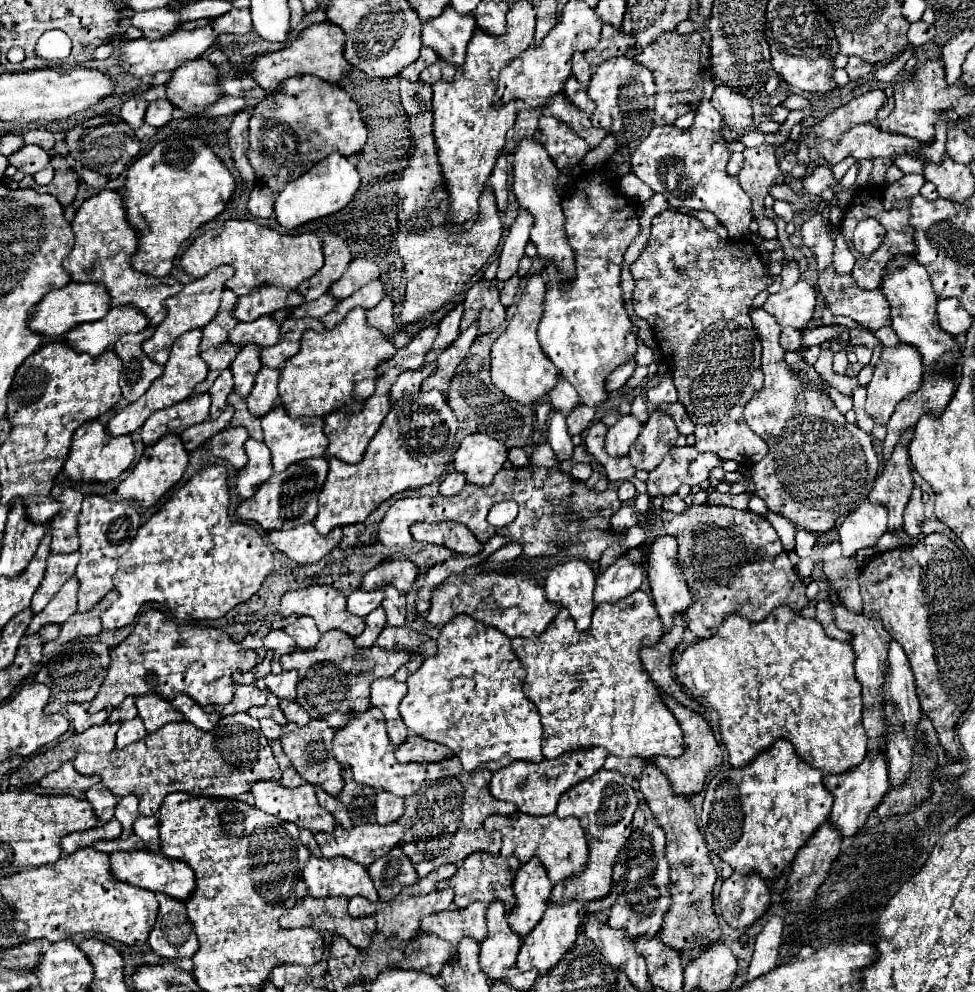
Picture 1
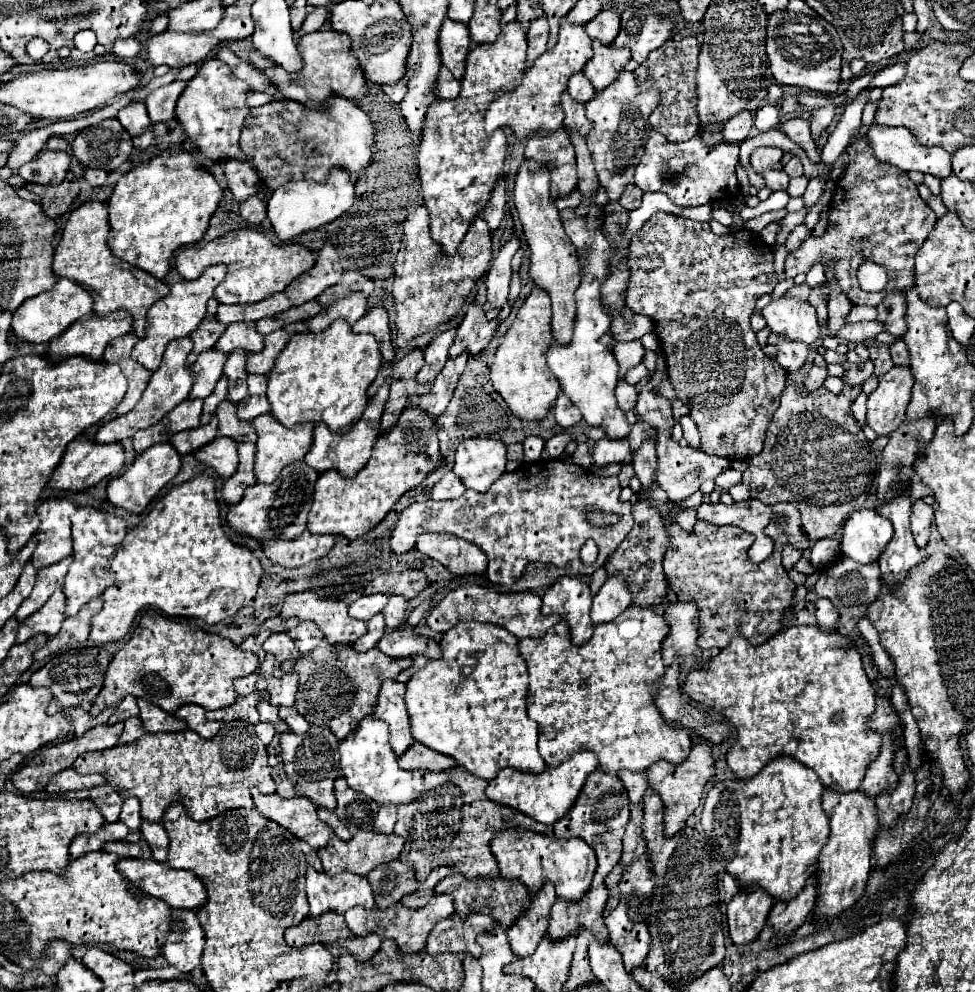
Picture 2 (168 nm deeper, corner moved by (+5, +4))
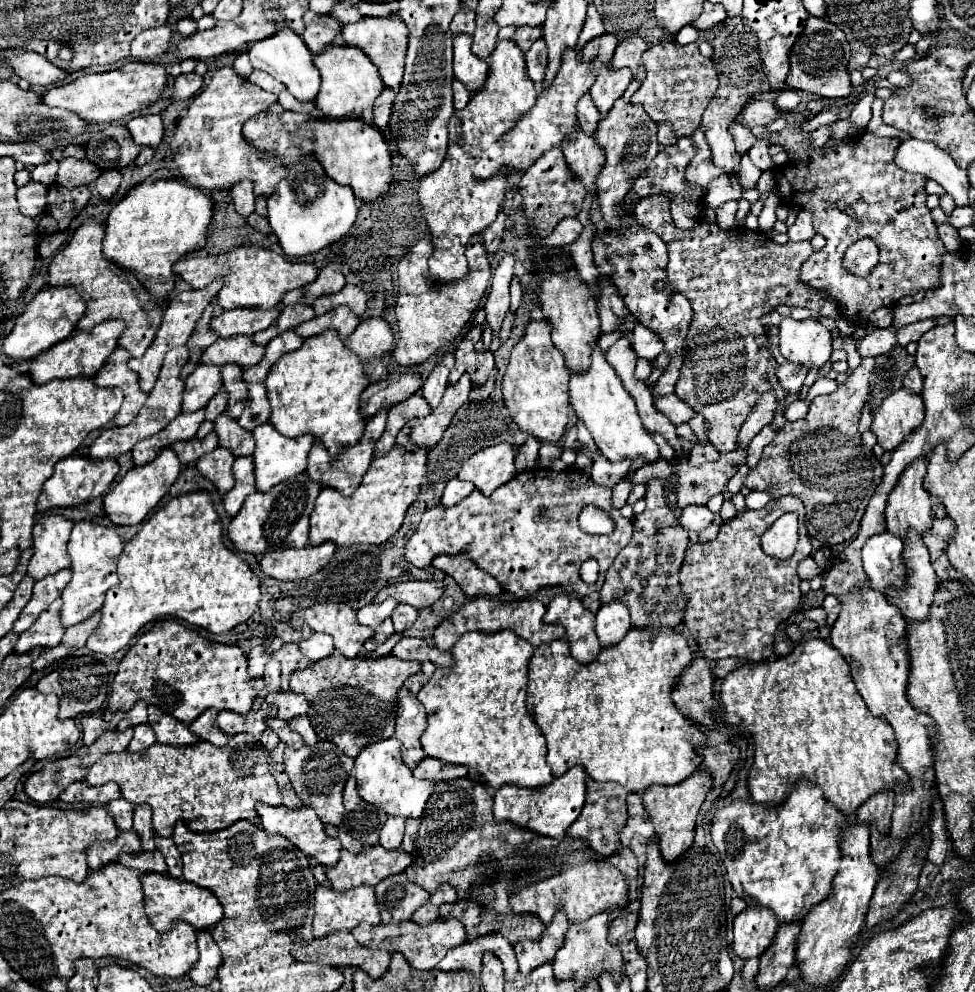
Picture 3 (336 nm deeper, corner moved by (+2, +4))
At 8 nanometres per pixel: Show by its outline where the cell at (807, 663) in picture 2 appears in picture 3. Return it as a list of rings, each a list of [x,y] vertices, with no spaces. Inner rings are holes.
[[[811,639],[811,641],[801,641],[791,655],[787,657],[781,657],[773,663],[747,663],[743,667],[739,667],[737,671],[729,673],[721,685],[721,703],[723,703],[723,719],[725,723],[733,723],[733,725],[743,725],[749,729],[749,733],[753,735],[753,741],[755,741],[755,763],[749,771],[749,793],[753,797],[755,803],[763,803],[763,805],[769,805],[769,807],[775,807],[775,805],[781,805],[789,793],[795,789],[795,785],[805,779],[805,781],[811,781],[815,783],[817,787],[823,789],[823,795],[825,799],[829,801],[829,805],[833,805],[835,809],[839,809],[841,813],[845,813],[847,817],[853,817],[857,813],[857,809],[861,807],[861,803],[865,803],[873,793],[879,793],[879,791],[893,791],[893,785],[899,781],[903,785],[909,785],[909,777],[905,773],[905,769],[901,769],[897,765],[897,741],[895,741],[895,733],[893,729],[889,727],[887,721],[881,721],[877,717],[873,717],[865,705],[865,701],[861,699],[861,695],[857,693],[855,685],[853,685],[853,677],[851,677],[851,667],[847,663],[847,659],[837,651],[833,649],[833,645],[825,643],[823,639]]]

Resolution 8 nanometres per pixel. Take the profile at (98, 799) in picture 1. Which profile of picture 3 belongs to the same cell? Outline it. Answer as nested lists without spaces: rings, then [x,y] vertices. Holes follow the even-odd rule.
[[[115,799],[107,805],[109,813],[113,815],[119,831],[129,831],[133,827],[133,803],[125,801],[125,799]]]

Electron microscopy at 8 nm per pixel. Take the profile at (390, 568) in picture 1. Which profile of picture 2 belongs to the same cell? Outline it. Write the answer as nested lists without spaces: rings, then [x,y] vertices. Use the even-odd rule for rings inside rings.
[[[406,569],[402,573],[376,575],[364,589],[364,593],[386,593],[404,595],[406,599],[416,597],[426,587],[426,575],[420,569]]]

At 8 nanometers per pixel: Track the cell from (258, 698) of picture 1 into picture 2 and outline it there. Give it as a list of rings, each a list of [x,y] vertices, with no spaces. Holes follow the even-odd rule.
[[[254,691],[250,695],[244,695],[244,697],[238,697],[236,703],[220,709],[220,711],[212,711],[210,713],[210,719],[220,719],[220,721],[232,721],[232,719],[242,719],[242,721],[248,721],[248,723],[258,723],[258,701],[260,701],[262,693],[260,691]]]

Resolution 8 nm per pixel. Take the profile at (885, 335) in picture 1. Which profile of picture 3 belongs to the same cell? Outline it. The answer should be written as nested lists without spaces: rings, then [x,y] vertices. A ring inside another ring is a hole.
[[[913,367],[913,369],[907,373],[907,377],[905,377],[903,385],[905,385],[905,389],[909,389],[911,393],[921,395],[921,389],[923,389],[923,379],[921,379],[921,375],[919,375],[919,369],[917,369],[917,367]]]

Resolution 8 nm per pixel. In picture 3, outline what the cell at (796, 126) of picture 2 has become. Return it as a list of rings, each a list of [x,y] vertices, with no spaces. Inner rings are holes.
[[[819,127],[817,131],[811,133],[811,141],[813,141],[813,145],[817,145],[817,147],[823,147],[829,139],[831,139],[831,129],[829,129],[829,127]]]

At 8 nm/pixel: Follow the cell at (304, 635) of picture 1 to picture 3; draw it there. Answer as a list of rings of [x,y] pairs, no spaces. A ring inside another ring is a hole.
[[[313,633],[309,639],[303,639],[299,643],[299,649],[303,651],[303,655],[307,655],[311,661],[319,661],[325,657],[331,657],[335,653],[333,647],[333,639],[329,635],[323,633]]]

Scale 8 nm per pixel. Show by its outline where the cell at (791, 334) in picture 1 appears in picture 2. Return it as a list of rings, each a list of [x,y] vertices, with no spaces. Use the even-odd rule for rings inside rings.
[[[770,333],[768,343],[778,349],[776,361],[780,363],[780,367],[784,367],[790,373],[798,371],[806,363],[806,359],[808,359],[810,347],[806,343],[802,343],[802,341],[788,341],[786,337]]]

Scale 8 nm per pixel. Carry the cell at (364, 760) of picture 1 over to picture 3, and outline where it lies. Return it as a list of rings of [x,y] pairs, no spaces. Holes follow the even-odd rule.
[[[399,739],[379,741],[377,745],[365,747],[355,759],[353,775],[357,779],[357,791],[363,801],[383,809],[387,815],[403,817],[403,819],[417,819],[423,813],[425,803],[433,793],[433,785],[435,785],[433,781],[415,779],[413,771],[401,759]]]

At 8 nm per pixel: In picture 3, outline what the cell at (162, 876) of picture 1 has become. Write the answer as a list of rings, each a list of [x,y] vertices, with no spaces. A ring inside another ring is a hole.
[[[149,873],[149,877],[141,877],[141,883],[145,891],[145,915],[149,917],[149,921],[159,933],[169,931],[177,921],[185,921],[195,931],[203,931],[203,929],[213,929],[217,921],[223,919],[221,903],[207,889],[157,873]]]

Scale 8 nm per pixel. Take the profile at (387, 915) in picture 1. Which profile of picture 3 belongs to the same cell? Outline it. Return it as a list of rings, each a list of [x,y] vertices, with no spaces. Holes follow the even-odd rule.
[[[437,919],[435,923],[429,923],[425,927],[421,927],[421,925],[413,923],[413,921],[403,921],[401,925],[377,925],[377,927],[359,925],[351,933],[353,933],[355,941],[361,947],[383,949],[387,953],[403,953],[407,963],[413,969],[421,969],[421,971],[435,969],[449,949],[465,943],[465,929],[463,929],[461,921],[457,921],[457,919],[449,919],[449,921]]]

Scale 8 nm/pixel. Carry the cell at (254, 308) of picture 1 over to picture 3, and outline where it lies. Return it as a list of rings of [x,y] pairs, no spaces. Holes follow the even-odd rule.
[[[233,309],[233,311],[223,311],[221,315],[213,317],[209,327],[221,337],[235,337],[235,335],[245,335],[251,337],[257,331],[263,331],[275,323],[279,315],[279,309],[273,311],[263,311],[263,309]]]

